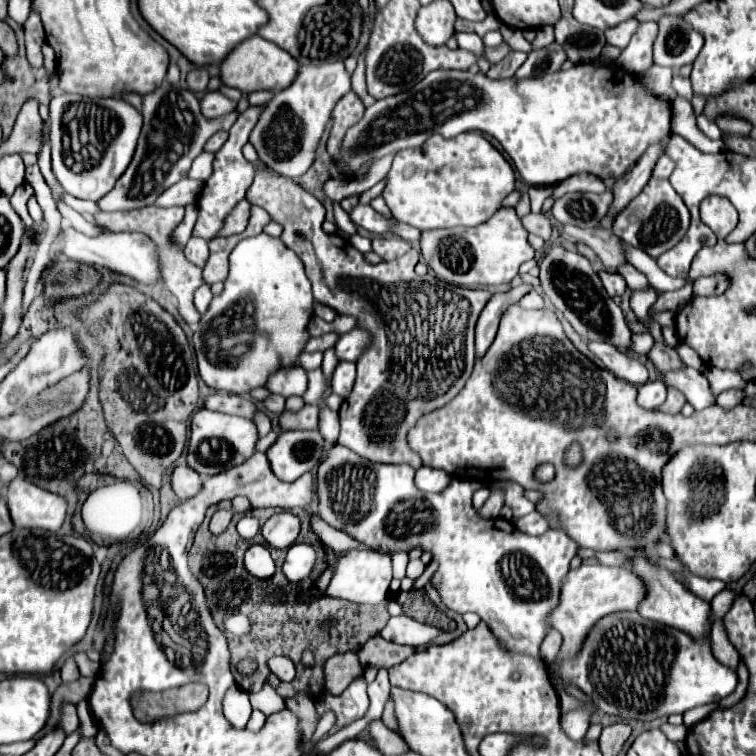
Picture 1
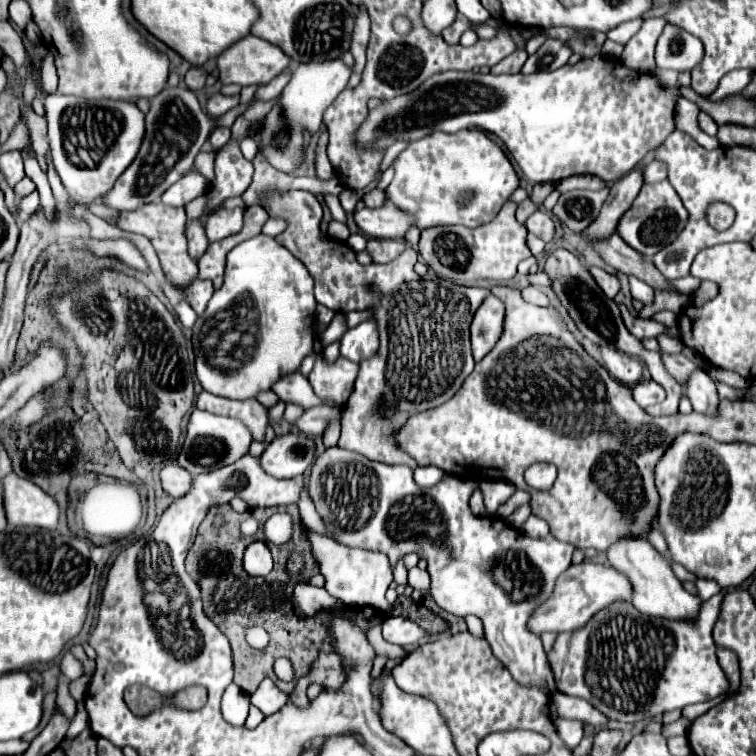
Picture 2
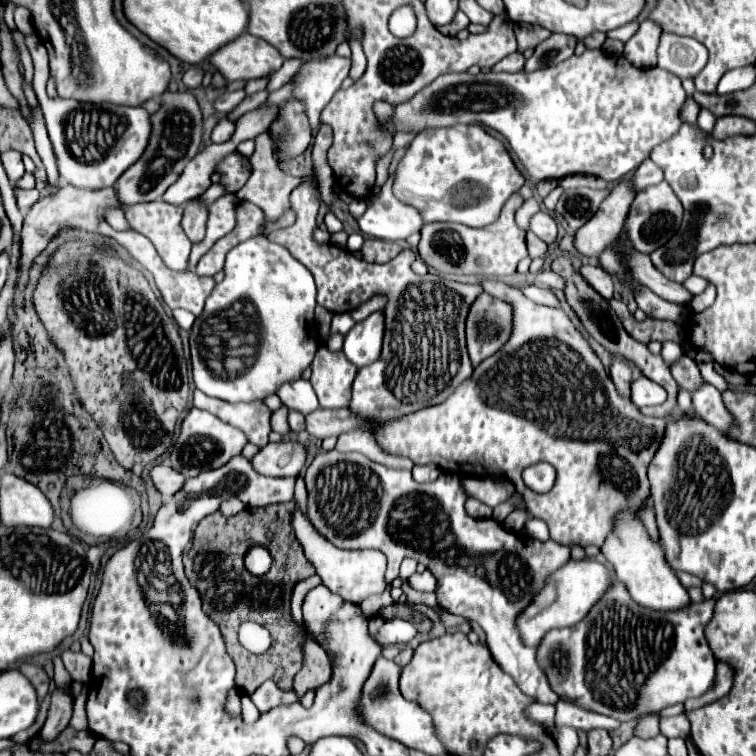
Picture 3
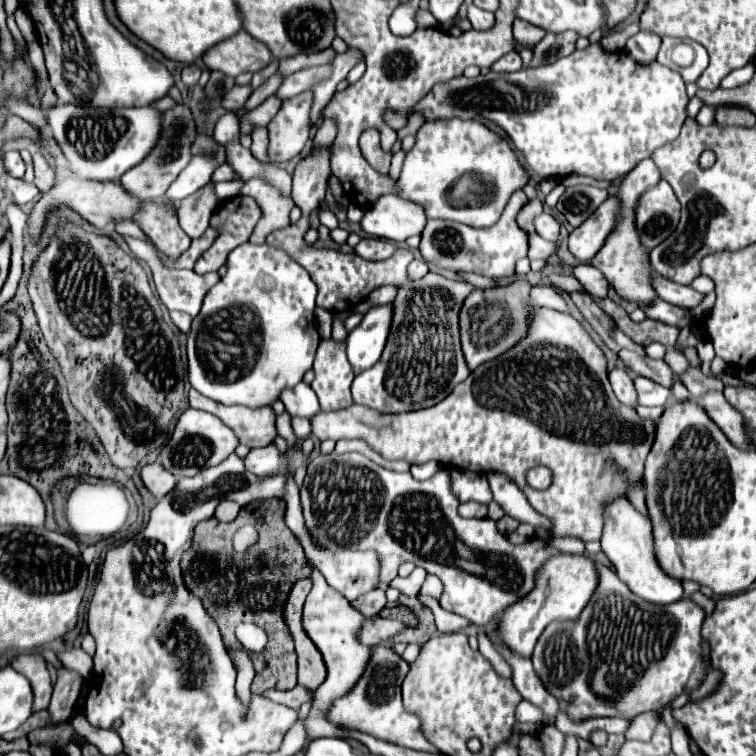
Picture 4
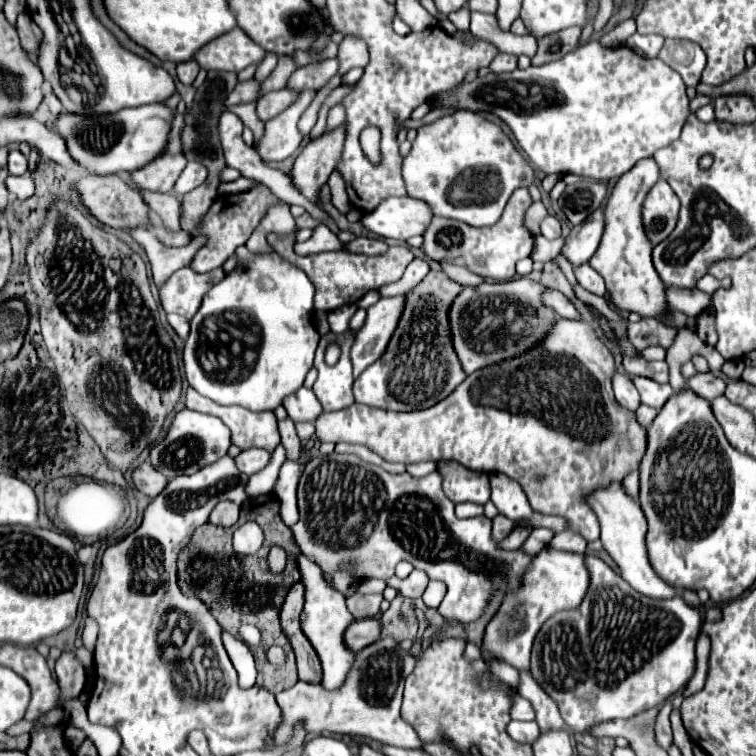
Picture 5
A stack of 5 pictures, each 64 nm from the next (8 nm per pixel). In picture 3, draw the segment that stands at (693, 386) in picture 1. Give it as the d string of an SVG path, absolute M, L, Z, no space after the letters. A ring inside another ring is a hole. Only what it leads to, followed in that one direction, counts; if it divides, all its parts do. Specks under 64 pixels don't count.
M704 384L696 392L692 392L692 406L700 418L708 420L708 424L718 428L720 432L728 432L728 428L732 428L734 424L732 414L722 402L722 394L712 384Z

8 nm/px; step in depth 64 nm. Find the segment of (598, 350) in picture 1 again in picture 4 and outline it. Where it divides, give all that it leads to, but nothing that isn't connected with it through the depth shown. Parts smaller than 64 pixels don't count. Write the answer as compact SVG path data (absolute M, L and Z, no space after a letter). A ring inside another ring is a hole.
M614 368L614 370L610 372L610 384L612 384L612 390L614 390L616 398L618 398L622 404L636 408L636 404L638 404L636 388L634 388L634 382L632 382L630 374L628 374L624 368Z

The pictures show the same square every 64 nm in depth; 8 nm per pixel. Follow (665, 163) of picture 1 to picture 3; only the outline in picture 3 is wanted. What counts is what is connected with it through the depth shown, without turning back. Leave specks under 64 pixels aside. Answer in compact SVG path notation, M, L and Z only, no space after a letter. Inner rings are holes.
M648 158L648 160L644 160L644 164L640 164L638 168L636 168L636 172L634 172L634 176L632 176L632 188L636 190L636 192L640 192L640 190L644 190L646 186L652 186L652 184L658 184L658 182L662 182L664 180L664 174L662 174L662 170Z

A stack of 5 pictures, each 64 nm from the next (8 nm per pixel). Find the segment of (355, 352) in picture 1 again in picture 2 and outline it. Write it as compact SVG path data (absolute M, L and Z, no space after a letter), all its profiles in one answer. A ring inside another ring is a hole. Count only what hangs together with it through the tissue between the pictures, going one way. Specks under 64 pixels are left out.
M374 318L358 324L356 328L350 328L342 340L340 354L352 362L360 362L362 358L368 360L378 352L378 324Z

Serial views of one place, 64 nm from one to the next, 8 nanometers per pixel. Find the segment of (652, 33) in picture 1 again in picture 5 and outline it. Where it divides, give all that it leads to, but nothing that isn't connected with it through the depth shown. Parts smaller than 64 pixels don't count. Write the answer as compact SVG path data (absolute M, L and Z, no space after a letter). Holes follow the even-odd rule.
M632 34L628 40L626 40L626 46L632 48L636 54L640 56L646 56L646 58L654 58L658 56L660 48L664 44L664 36L656 36L656 34Z

